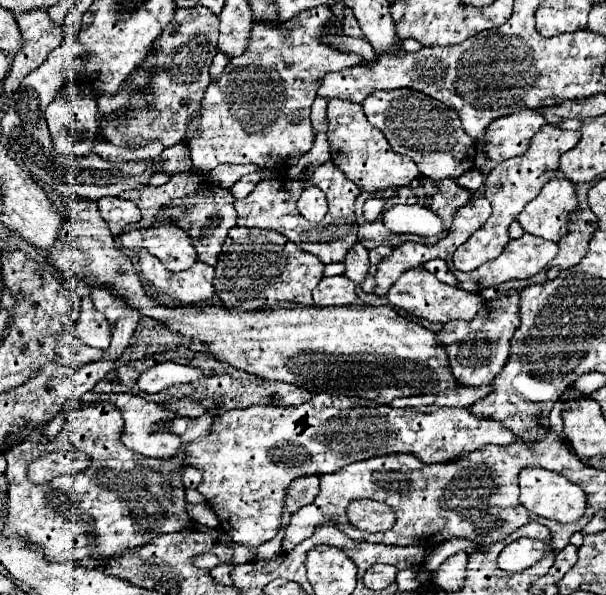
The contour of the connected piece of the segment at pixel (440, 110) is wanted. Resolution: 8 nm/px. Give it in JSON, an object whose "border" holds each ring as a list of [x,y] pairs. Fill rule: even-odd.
{"border":[[[396,89],[396,91],[376,91],[364,103],[364,113],[368,121],[378,127],[388,139],[394,153],[408,155],[420,169],[422,175],[430,179],[455,179],[474,165],[474,141],[462,139],[458,135],[466,135],[462,129],[460,117],[454,109],[444,103],[412,89]]]}

